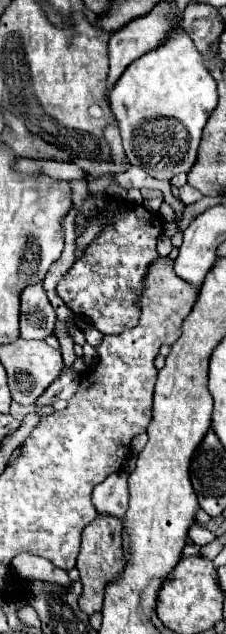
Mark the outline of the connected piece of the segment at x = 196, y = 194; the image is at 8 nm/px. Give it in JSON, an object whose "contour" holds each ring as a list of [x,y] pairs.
{"contour":[[[184,185],[184,187],[180,187],[180,199],[182,199],[182,203],[184,203],[184,205],[196,203],[196,201],[200,201],[202,197],[204,197],[204,195],[202,195],[198,189],[190,187],[190,185]]]}

